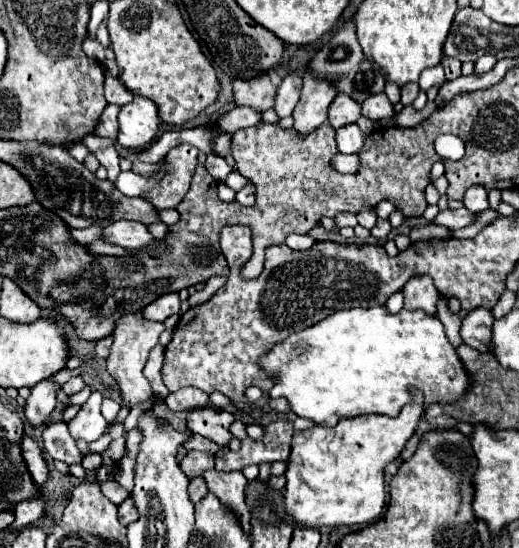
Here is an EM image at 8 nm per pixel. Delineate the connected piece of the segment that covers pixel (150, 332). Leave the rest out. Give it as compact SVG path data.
M133 312L133 314L125 314L119 318L119 322L115 322L115 330L113 330L113 346L111 346L111 354L107 358L107 372L117 380L119 390L127 402L127 406L131 408L137 402L149 400L151 398L151 386L147 382L147 378L143 376L143 366L149 358L151 348L157 344L159 334L165 330L163 324L159 322L151 322L143 316L143 312Z

